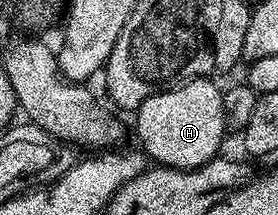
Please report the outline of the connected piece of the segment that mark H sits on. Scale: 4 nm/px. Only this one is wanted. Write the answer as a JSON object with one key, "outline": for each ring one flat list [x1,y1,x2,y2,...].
{"outline":[[210,77,194,78,182,86,171,90,162,90,159,94,149,96,134,111,135,134,143,141,141,150,152,163,169,166,172,170,196,170,201,164,220,153,219,145,223,142,225,127,223,124,223,90,215,87]]}

